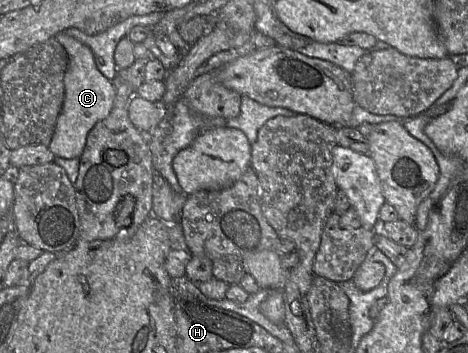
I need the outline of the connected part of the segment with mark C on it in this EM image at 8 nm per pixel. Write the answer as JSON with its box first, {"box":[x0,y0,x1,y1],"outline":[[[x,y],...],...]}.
{"box":[49,31,116,159],"outline":[[[64,31],[56,34],[55,37],[67,51],[69,61],[64,75],[65,98],[49,149],[54,156],[80,159],[89,131],[98,121],[110,114],[114,105],[116,90],[113,83],[97,68],[90,47],[67,35]]]}

